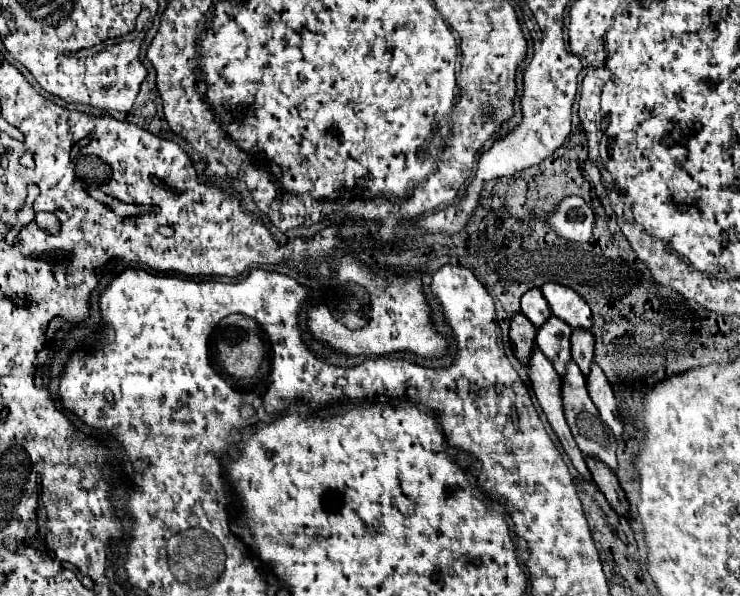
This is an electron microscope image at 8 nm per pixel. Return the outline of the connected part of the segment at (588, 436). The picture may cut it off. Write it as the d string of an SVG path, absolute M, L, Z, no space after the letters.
M569 362L567 364L567 374L563 378L563 406L565 406L565 418L567 418L567 424L573 432L573 438L579 446L579 450L583 452L583 456L593 456L597 460L601 460L607 468L611 468L613 472L617 470L617 456L615 456L615 450L617 450L617 440L615 436L607 430L607 426L601 422L599 418L599 410L595 408L595 404L591 402L589 394L587 394L587 382L585 382L585 376L581 374L579 366L575 362Z

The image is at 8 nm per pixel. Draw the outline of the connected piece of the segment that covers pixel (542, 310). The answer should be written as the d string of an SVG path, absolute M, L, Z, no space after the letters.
M539 288L529 290L523 298L521 298L521 312L533 322L535 328L541 328L549 316L551 316L551 308L545 302L545 296L541 294Z

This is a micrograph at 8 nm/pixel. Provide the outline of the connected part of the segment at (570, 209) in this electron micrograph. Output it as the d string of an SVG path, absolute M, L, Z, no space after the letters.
M565 196L547 216L551 230L567 242L587 242L593 236L595 214L581 196Z

